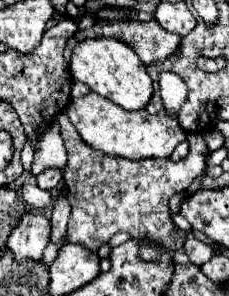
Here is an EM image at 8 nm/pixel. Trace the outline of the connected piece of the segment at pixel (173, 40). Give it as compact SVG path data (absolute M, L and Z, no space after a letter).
M129 18L99 20L95 26L87 30L79 30L73 36L73 40L79 42L85 38L99 38L99 36L115 38L115 40L131 44L135 54L145 64L153 64L153 62L169 58L181 42L177 34L171 34L165 28L161 28L157 20L143 22L143 20L129 20Z

